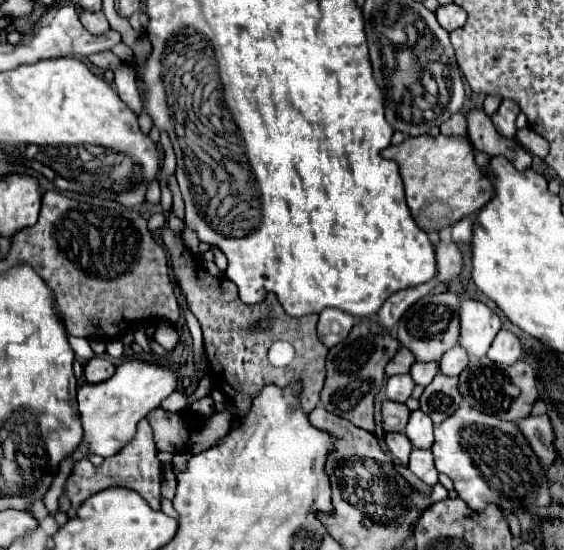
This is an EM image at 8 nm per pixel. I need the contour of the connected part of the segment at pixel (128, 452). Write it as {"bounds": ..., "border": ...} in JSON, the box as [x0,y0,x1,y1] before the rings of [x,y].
{"bounds":[64,419,162,509],"border":[[[142,419],[138,423],[138,431],[134,435],[134,439],[124,445],[124,449],[120,453],[116,453],[114,457],[108,457],[104,459],[104,463],[100,467],[94,467],[88,459],[82,459],[74,465],[68,481],[66,481],[66,487],[64,487],[64,493],[66,497],[70,499],[72,507],[78,509],[90,495],[102,491],[102,489],[108,489],[108,487],[126,487],[126,489],[134,489],[136,493],[140,493],[152,509],[160,509],[160,503],[162,503],[162,495],[160,495],[160,461],[156,459],[156,445],[154,445],[154,439],[152,439],[152,427],[146,419]]]}

